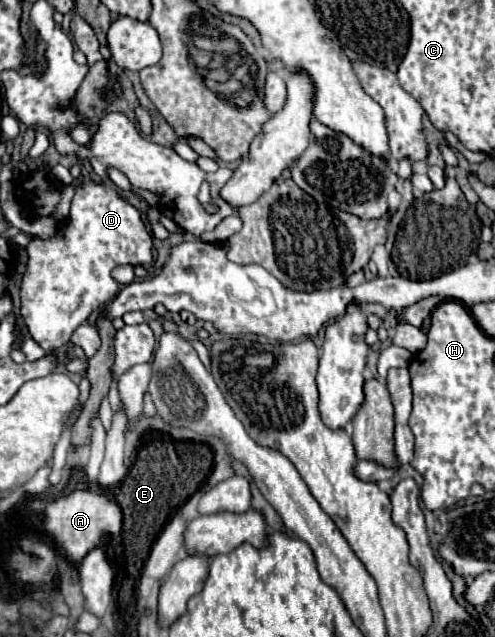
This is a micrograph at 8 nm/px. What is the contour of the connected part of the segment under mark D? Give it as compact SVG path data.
M82 183L72 199L68 223L64 223L50 239L32 239L28 249L28 267L22 279L20 313L28 325L32 339L42 349L60 349L64 347L74 329L80 323L86 323L92 311L102 305L110 305L116 293L120 291L120 283L112 277L112 269L118 265L146 265L152 263L152 237L144 227L140 211L130 205L112 185L108 183Z

